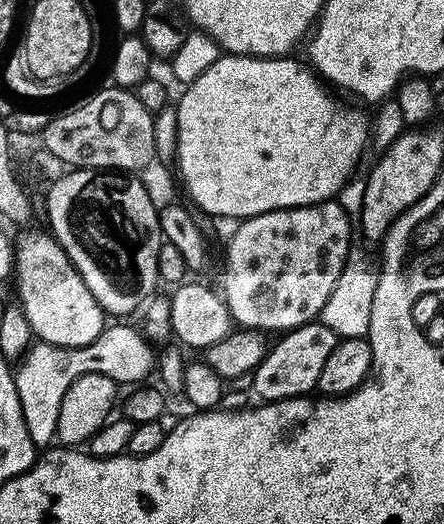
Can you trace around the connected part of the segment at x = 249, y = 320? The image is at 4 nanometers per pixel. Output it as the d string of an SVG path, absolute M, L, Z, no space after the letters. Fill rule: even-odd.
M325 200L319 203L311 203L303 207L281 208L277 211L265 211L263 214L250 216L246 220L242 220L236 227L237 231L232 235L225 253L225 279L227 285L223 290L223 298L229 307L232 322L241 329L252 329L262 333L270 333L269 331L277 331L276 333L284 333L286 331L294 331L297 327L302 327L305 323L314 322L318 318L323 305L327 304L327 299L331 296L331 291L335 288L339 275L343 272L344 263L347 261L348 251L353 238L353 231L349 228L351 218L346 211L340 206L338 200Z

